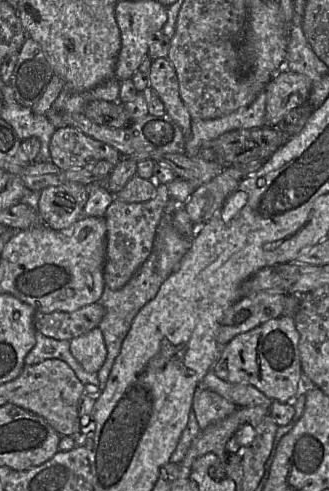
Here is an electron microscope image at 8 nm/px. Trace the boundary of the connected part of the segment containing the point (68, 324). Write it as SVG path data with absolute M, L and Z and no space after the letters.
M99 303L85 305L72 312L43 313L35 311L34 326L37 331L47 337L71 340L97 328L104 314L105 308Z

